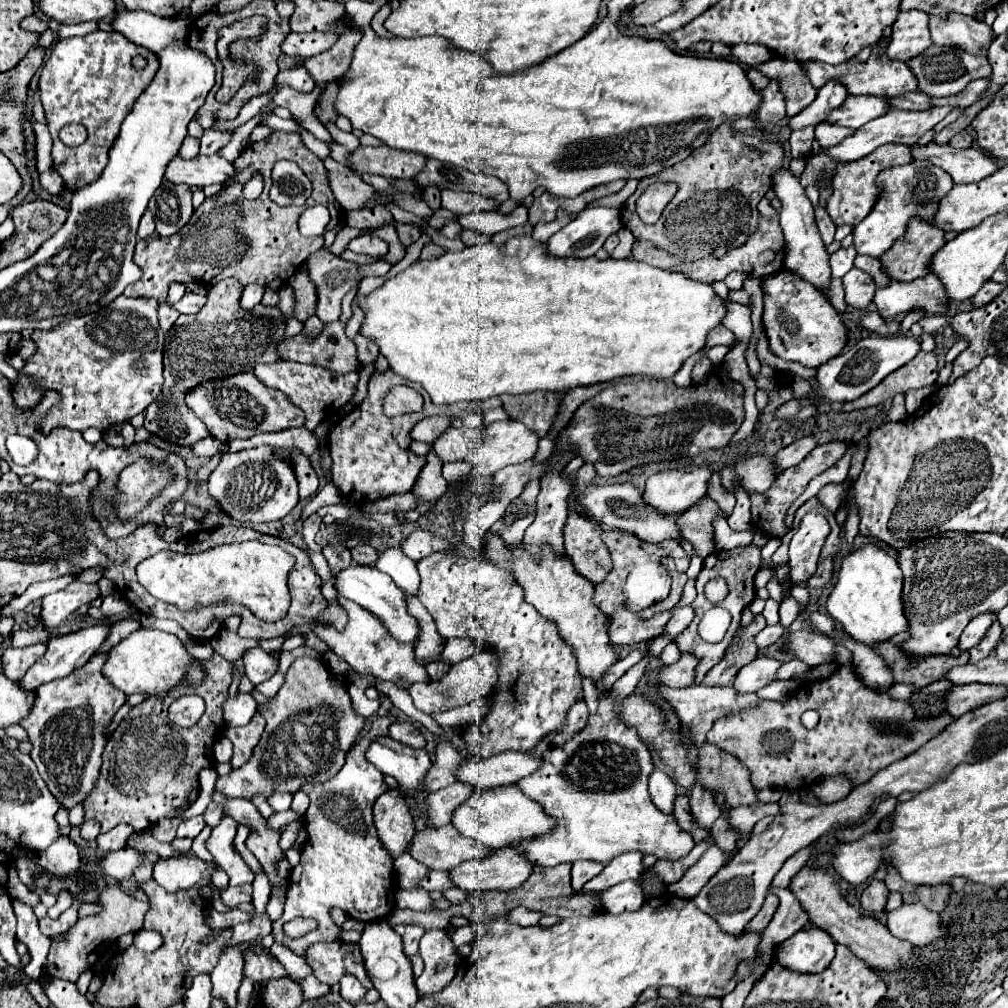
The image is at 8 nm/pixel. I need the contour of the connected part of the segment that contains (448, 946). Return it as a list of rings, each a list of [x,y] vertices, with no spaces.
[[[442,929],[426,931],[422,935],[420,955],[424,959],[424,971],[416,979],[416,987],[420,995],[434,995],[452,981],[460,957],[450,941],[450,935]]]

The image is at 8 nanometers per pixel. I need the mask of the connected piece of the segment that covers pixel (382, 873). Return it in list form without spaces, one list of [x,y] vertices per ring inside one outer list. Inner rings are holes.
[[[388,713],[372,721],[366,735],[348,751],[346,763],[338,775],[324,783],[306,783],[300,787],[300,791],[310,797],[310,805],[304,813],[308,841],[302,845],[300,863],[292,869],[284,913],[272,923],[274,939],[300,957],[312,943],[338,939],[338,927],[330,917],[332,907],[340,907],[346,915],[364,923],[382,919],[394,909],[394,893],[398,889],[394,861],[380,849],[376,829],[372,829],[372,805],[389,787],[384,783],[384,775],[366,759],[366,749],[378,737],[386,737],[388,727],[396,719],[396,715]],[[294,917],[316,919],[318,929],[292,939],[282,927]]]

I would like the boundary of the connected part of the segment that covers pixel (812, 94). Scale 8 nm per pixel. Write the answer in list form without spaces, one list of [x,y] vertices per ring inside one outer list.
[[[774,57],[772,61],[758,65],[758,71],[768,75],[770,79],[778,79],[784,89],[784,97],[788,103],[788,115],[796,115],[806,109],[816,99],[816,87],[810,83],[800,63],[786,61],[782,57]]]

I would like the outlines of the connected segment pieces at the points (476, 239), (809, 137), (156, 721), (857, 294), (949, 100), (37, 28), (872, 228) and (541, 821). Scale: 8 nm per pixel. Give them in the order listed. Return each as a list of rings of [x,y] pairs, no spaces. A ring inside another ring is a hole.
[[[462,229],[460,231],[460,239],[464,245],[476,245],[476,243],[486,243],[490,241],[490,235],[484,235],[484,233],[478,233],[474,229]]]
[[[809,126],[791,132],[789,144],[794,159],[800,159],[812,153],[812,142],[815,139],[814,129],[814,126]]]
[[[218,653],[198,661],[204,669],[204,679],[200,683],[188,685],[184,681],[166,695],[148,697],[144,703],[132,707],[112,733],[102,755],[98,783],[84,801],[84,819],[96,819],[100,823],[100,833],[110,831],[118,823],[128,823],[134,831],[142,831],[162,817],[176,817],[182,807],[186,807],[186,797],[198,783],[200,769],[214,767],[212,747],[220,729],[214,721],[214,713],[222,713],[222,703],[232,683],[232,663]],[[182,695],[200,695],[206,703],[200,721],[188,729],[182,729],[168,719],[170,703]]]
[[[850,269],[844,277],[844,291],[846,291],[846,303],[856,309],[866,309],[876,293],[876,285],[872,277],[860,269]]]
[[[976,79],[972,83],[968,83],[958,95],[952,95],[952,97],[946,97],[946,99],[936,99],[932,97],[930,99],[930,105],[932,107],[940,107],[940,105],[950,105],[950,107],[960,107],[960,109],[966,109],[968,105],[972,105],[974,101],[980,99],[980,93],[984,93],[984,89],[988,89],[988,79]]]
[[[28,15],[28,17],[24,17],[20,23],[22,23],[20,27],[22,27],[24,31],[30,31],[30,33],[44,33],[44,31],[48,29],[48,25],[46,25],[42,19],[38,19],[36,15],[32,15],[32,17]]]
[[[912,161],[908,165],[900,165],[898,169],[888,169],[880,173],[878,185],[884,189],[872,213],[854,227],[854,247],[860,255],[880,257],[890,245],[902,237],[912,215],[918,215],[926,221],[932,221],[932,213],[936,211],[940,199],[954,187],[954,181],[948,173],[930,161]]]
[[[514,785],[496,787],[496,789],[484,789],[476,791],[472,797],[468,797],[462,805],[458,805],[452,813],[452,825],[454,829],[464,835],[472,837],[480,845],[498,849],[504,845],[510,845],[512,841],[528,839],[540,833],[550,833],[554,829],[554,821],[536,805],[532,799],[524,797]]]

